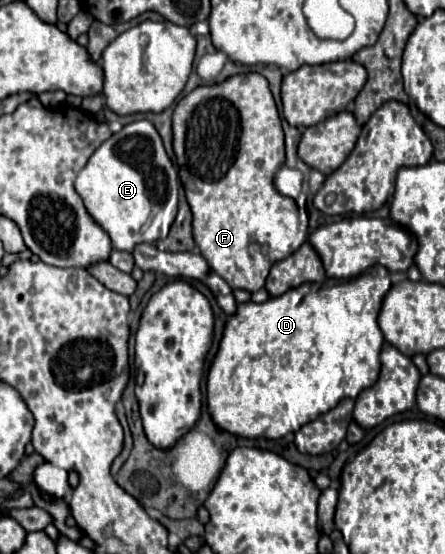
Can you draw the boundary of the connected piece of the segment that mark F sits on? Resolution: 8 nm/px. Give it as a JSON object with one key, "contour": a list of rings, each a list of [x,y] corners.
{"contour":[[[244,73],[232,75],[216,85],[196,87],[178,101],[172,119],[172,131],[180,179],[194,215],[192,225],[196,245],[210,267],[222,279],[226,279],[230,287],[246,289],[250,293],[260,291],[266,283],[270,267],[286,259],[307,241],[308,208],[311,206],[306,202],[306,208],[300,208],[296,199],[280,195],[274,189],[274,173],[284,163],[285,138],[268,81],[260,73]]]}

